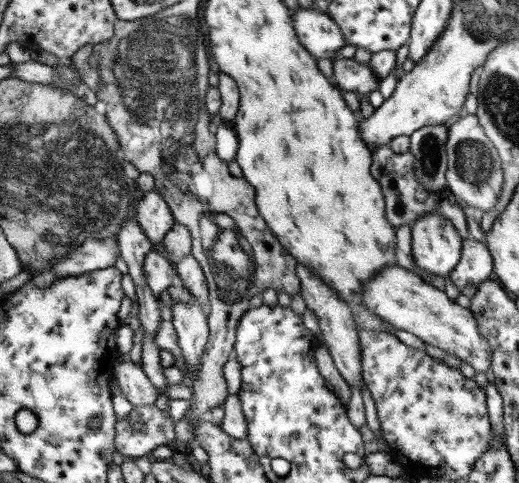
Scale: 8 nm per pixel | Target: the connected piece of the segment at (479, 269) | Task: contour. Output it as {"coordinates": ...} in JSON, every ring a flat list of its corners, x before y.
{"coordinates":[[473,237,464,240,463,257,449,277,459,291,464,291,468,285,472,284,479,287,483,282,494,277,494,258,487,244]]}

